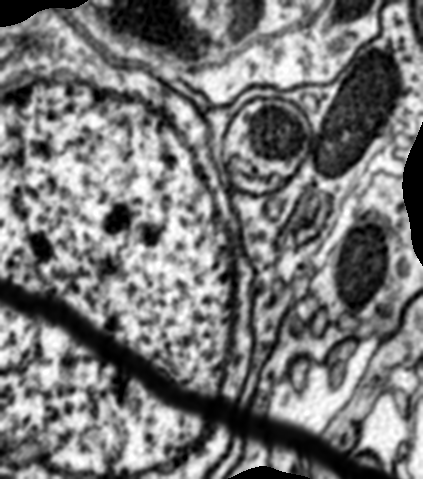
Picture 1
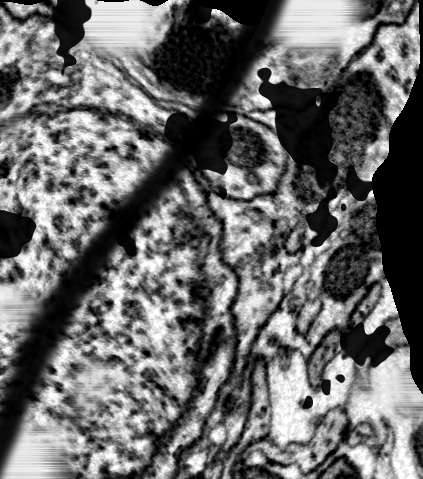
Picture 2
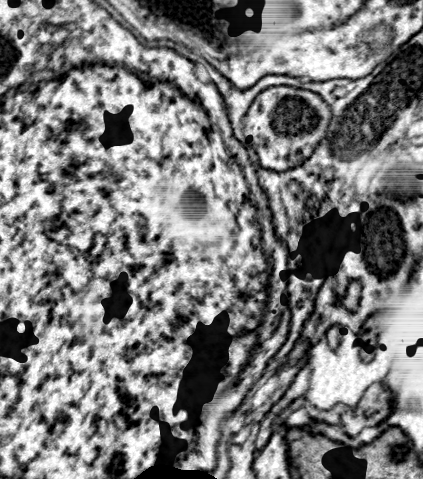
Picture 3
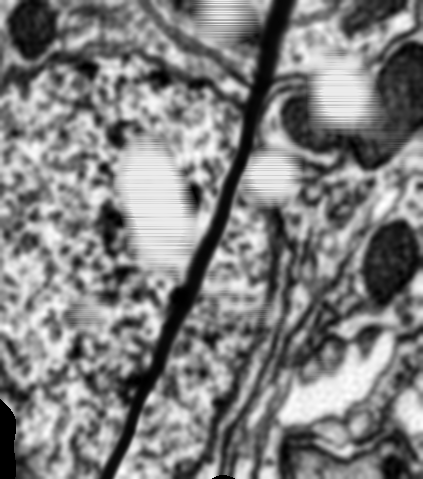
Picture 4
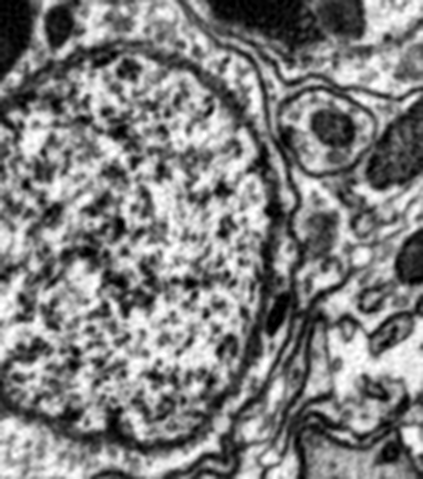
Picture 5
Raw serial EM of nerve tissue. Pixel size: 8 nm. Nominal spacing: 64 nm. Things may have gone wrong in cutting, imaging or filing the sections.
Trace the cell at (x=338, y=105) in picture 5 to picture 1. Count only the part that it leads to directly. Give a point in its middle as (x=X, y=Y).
(x=268, y=141)

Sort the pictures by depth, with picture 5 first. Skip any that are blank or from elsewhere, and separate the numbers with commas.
5, 2, 3, 1, 4

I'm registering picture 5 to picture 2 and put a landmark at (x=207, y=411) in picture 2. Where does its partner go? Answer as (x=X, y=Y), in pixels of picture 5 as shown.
(x=271, y=376)

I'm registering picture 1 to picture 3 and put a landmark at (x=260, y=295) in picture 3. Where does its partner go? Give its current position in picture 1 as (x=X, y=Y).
(x=214, y=322)

